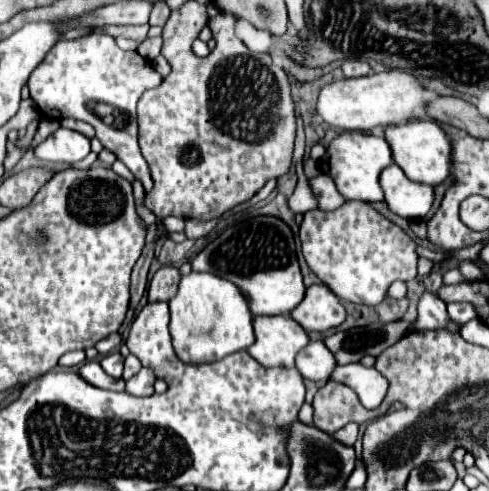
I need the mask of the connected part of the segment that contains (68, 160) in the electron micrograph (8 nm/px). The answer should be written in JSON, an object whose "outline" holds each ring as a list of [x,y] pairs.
{"outline":[[[59,128],[55,134],[51,134],[45,142],[41,142],[35,148],[35,156],[45,162],[65,162],[65,164],[75,164],[83,160],[91,152],[89,138],[75,132],[75,130],[65,130]]]}

